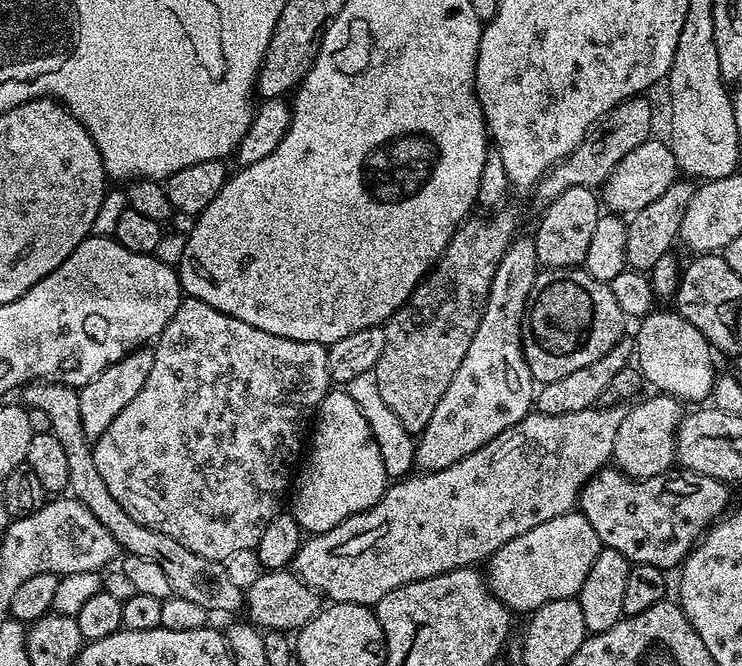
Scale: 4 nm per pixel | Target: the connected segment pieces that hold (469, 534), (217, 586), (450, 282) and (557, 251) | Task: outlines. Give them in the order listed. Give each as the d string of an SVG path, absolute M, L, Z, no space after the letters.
M615 404L609 408L593 406L586 410L574 410L574 414L542 414L533 410L528 413L526 418L522 418L522 422L502 430L502 434L498 434L498 438L494 438L490 442L486 442L486 446L474 450L474 454L466 454L466 458L454 462L454 466L446 466L437 472L421 471L419 474L409 474L397 479L395 483L384 489L383 498L367 512L359 512L346 518L346 522L338 522L338 526L334 526L334 530L309 535L301 543L300 549L296 551L294 571L302 582L306 582L312 587L313 592L321 597L329 596L327 598L329 601L337 604L374 606L382 598L386 598L386 594L390 594L390 590L394 590L398 586L434 578L438 574L446 574L450 570L479 565L479 560L487 561L493 552L506 546L506 542L510 542L510 538L518 538L518 534L526 534L526 530L534 530L534 526L542 526L542 522L550 522L550 518L558 518L577 507L580 491L584 489L585 482L611 461L614 438L618 434L618 426L622 426L622 418L626 418L628 409L628 404Z
M33 382L19 389L18 396L25 408L33 413L41 412L48 419L47 431L52 432L62 445L62 450L66 450L66 463L70 473L67 491L71 499L82 502L82 506L86 506L86 510L90 510L90 514L94 514L94 518L98 518L98 522L110 530L114 542L118 542L121 550L127 555L147 558L149 562L157 564L165 572L173 596L198 602L198 606L205 608L209 614L236 612L244 608L244 592L228 577L228 572L224 569L227 567L221 561L202 558L202 554L186 550L182 542L174 542L170 534L162 534L162 530L154 530L130 518L130 514L126 514L124 507L113 498L102 474L98 474L98 466L92 457L93 445L82 430L82 414L78 407L80 394L77 389L67 388L65 384Z
M500 211L465 220L411 298L383 325L386 346L374 369L378 390L410 433L424 432L430 418L434 418L434 409L442 402L450 378L458 374L474 330L478 330L494 270L518 235L515 218Z
M574 186L558 198L547 201L544 213L540 216L540 225L534 231L536 242L536 262L544 268L575 268L583 265L586 250L590 250L590 237L594 235L594 226L602 215L602 200L591 188Z

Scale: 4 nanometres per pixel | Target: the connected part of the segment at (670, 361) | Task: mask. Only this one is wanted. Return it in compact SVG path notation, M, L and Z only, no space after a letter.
M652 310L639 324L638 332L634 335L634 360L645 383L652 384L655 391L681 402L700 404L707 401L718 374L714 370L714 350L702 332L674 310Z

